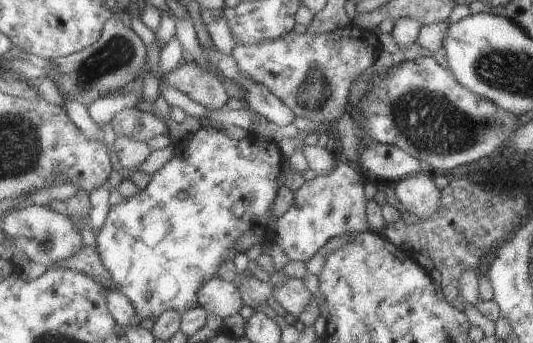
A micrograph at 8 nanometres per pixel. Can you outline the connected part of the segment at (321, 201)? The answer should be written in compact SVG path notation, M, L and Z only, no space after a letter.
M341 158L331 174L317 175L295 192L294 204L279 220L279 236L276 237L276 242L291 260L307 263L334 236L372 230L365 213L367 199L361 175Z

